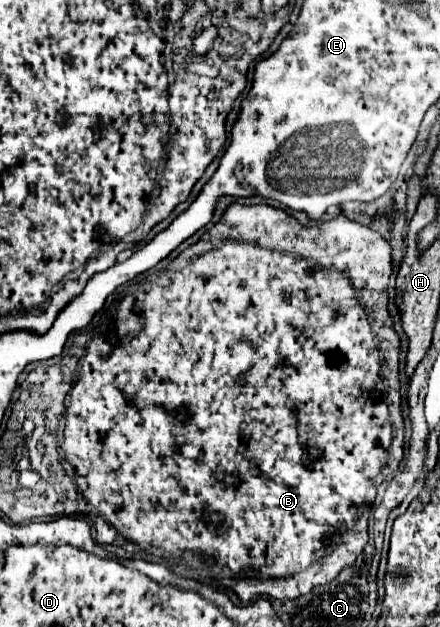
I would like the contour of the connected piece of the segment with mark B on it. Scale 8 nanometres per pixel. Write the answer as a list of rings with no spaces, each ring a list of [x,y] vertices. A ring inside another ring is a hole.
[[[233,202],[223,212],[221,220],[215,226],[211,226],[199,238],[197,244],[185,250],[185,258],[187,258],[187,252],[193,252],[191,256],[193,260],[185,260],[189,264],[183,270],[161,272],[155,278],[141,282],[133,294],[125,296],[119,302],[111,328],[107,328],[105,332],[97,332],[93,340],[89,342],[85,356],[79,360],[81,370],[77,374],[77,382],[71,390],[71,398],[67,404],[67,412],[65,412],[67,424],[63,432],[65,440],[61,448],[65,452],[65,460],[71,464],[79,492],[97,510],[95,518],[103,516],[95,524],[99,526],[97,536],[105,544],[115,544],[115,546],[125,544],[127,552],[135,552],[135,544],[139,544],[139,552],[157,554],[173,562],[173,568],[185,570],[187,566],[189,578],[197,582],[211,584],[213,580],[217,584],[217,574],[219,574],[223,584],[229,586],[243,602],[249,602],[253,596],[259,596],[259,590],[263,590],[263,578],[271,578],[267,580],[269,584],[273,584],[271,596],[295,600],[311,592],[315,586],[335,580],[343,568],[349,568],[355,564],[357,556],[363,552],[369,540],[367,522],[363,530],[357,530],[357,524],[359,524],[357,512],[369,518],[371,502],[365,500],[367,490],[373,485],[380,485],[389,477],[389,474],[398,470],[404,458],[405,424],[402,418],[401,394],[399,394],[401,384],[399,384],[399,374],[397,374],[401,340],[393,328],[393,320],[387,310],[389,308],[387,288],[389,288],[389,276],[393,272],[391,244],[379,232],[367,226],[361,226],[345,216],[337,216],[337,218],[331,218],[317,226],[307,228],[307,226],[301,226],[293,216],[289,216],[281,208],[275,208],[269,204],[243,206],[243,204]],[[335,532],[345,532],[345,534],[343,538],[339,538],[339,542],[331,544]],[[177,544],[187,544],[187,560],[183,560]]]

